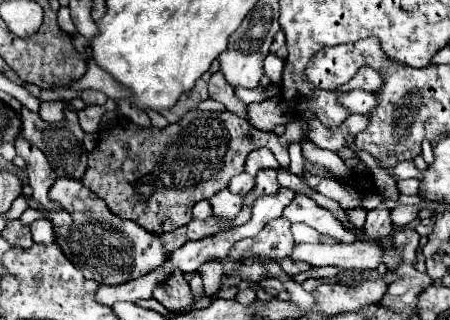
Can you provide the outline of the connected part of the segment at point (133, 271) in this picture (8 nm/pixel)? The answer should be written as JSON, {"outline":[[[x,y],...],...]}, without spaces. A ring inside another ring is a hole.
{"outline":[[[260,170],[256,176],[256,186],[252,192],[248,192],[242,198],[242,210],[234,220],[224,220],[224,218],[216,218],[210,216],[206,220],[192,220],[190,224],[168,232],[168,234],[154,234],[154,232],[146,232],[142,226],[134,224],[132,220],[122,220],[118,216],[114,216],[104,200],[100,200],[98,196],[94,196],[94,192],[90,192],[80,180],[70,180],[70,178],[58,178],[54,182],[54,186],[50,188],[50,198],[58,204],[62,204],[62,208],[66,212],[72,214],[74,222],[72,226],[62,226],[54,230],[56,242],[62,248],[62,252],[70,258],[70,262],[82,270],[84,278],[88,280],[96,280],[98,284],[122,284],[126,280],[138,278],[158,266],[162,266],[166,262],[166,258],[180,248],[182,244],[186,244],[188,240],[198,240],[198,238],[206,238],[212,236],[220,230],[230,230],[234,226],[242,226],[250,220],[252,216],[252,204],[256,198],[260,196],[270,196],[276,194],[280,190],[278,184],[278,174],[276,170]]]}

